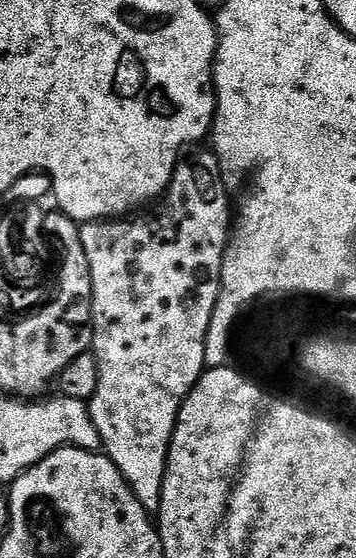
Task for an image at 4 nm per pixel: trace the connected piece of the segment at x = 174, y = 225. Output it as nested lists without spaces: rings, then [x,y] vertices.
[[[189,169],[182,175],[171,179],[168,192],[160,198],[157,210],[150,217],[132,219],[106,219],[103,221],[86,221],[80,226],[79,239],[83,243],[83,251],[87,255],[87,263],[91,271],[93,284],[93,344],[91,352],[97,358],[99,367],[99,383],[95,395],[88,402],[89,415],[101,436],[104,452],[117,464],[119,471],[125,476],[126,483],[132,487],[133,493],[141,500],[141,506],[150,511],[160,510],[161,488],[165,478],[165,468],[169,458],[169,444],[177,426],[177,416],[181,405],[189,397],[189,392],[197,386],[197,380],[207,368],[205,349],[209,339],[209,324],[213,322],[213,312],[217,306],[217,296],[221,294],[221,264],[225,262],[225,250],[231,239],[231,217],[229,221],[229,199],[220,180],[210,185],[197,186],[197,173]]]

